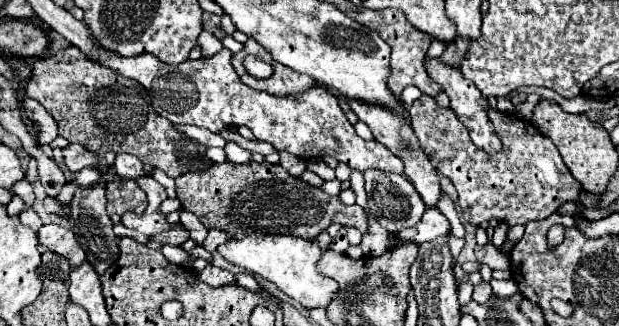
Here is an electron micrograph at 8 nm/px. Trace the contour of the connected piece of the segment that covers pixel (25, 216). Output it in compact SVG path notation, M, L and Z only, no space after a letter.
M25 208L19 216L21 216L21 222L23 222L25 226L29 226L31 230L35 230L35 232L37 232L37 230L41 228L41 224L43 224L41 218L39 218L39 214L37 214L33 208Z

